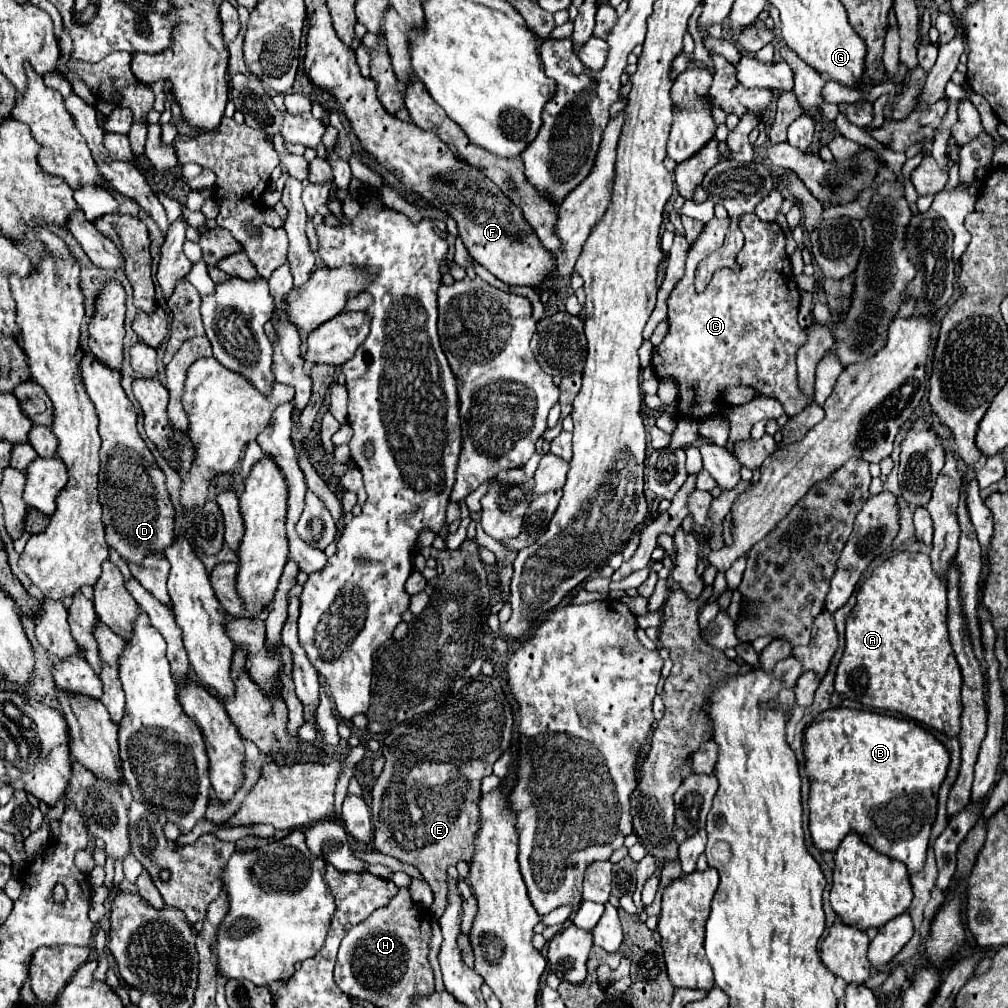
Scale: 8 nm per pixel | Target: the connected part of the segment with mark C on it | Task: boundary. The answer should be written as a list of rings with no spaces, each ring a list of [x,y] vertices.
[[[755,213],[741,217],[741,231],[745,235],[745,245],[737,253],[737,263],[741,265],[741,273],[731,271],[729,267],[717,269],[713,273],[711,283],[703,293],[695,293],[693,289],[693,277],[695,267],[701,259],[709,257],[713,251],[723,247],[727,221],[711,219],[705,223],[701,235],[697,237],[695,245],[687,251],[687,271],[683,279],[675,285],[671,291],[671,297],[667,301],[669,305],[669,333],[663,339],[659,347],[653,349],[651,365],[657,371],[659,377],[673,377],[679,383],[679,411],[683,417],[693,417],[697,421],[707,419],[711,415],[721,413],[721,401],[713,399],[717,397],[725,387],[729,385],[751,385],[761,395],[775,397],[783,403],[785,413],[789,417],[801,413],[809,401],[801,395],[797,387],[797,351],[801,349],[801,343],[805,343],[807,335],[797,323],[797,307],[799,307],[799,289],[795,285],[795,277],[787,269],[787,253],[785,253],[785,231],[779,227],[773,227],[773,223],[761,221]]]

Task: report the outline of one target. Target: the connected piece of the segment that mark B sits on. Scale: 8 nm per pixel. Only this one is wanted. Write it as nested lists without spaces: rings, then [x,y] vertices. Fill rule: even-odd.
[[[829,709],[825,711],[819,721],[813,721],[807,731],[805,731],[805,775],[809,777],[811,789],[809,789],[809,831],[811,831],[811,839],[813,845],[821,851],[835,851],[839,847],[839,843],[843,841],[845,835],[849,833],[857,833],[861,835],[875,851],[897,859],[901,863],[907,865],[909,873],[917,873],[923,869],[925,865],[925,853],[927,853],[927,845],[929,845],[929,835],[931,835],[931,827],[935,823],[935,813],[937,813],[937,791],[947,775],[947,767],[949,767],[949,753],[947,749],[935,739],[935,735],[931,735],[929,731],[925,731],[923,727],[919,727],[915,721],[907,721],[907,719],[899,719],[899,717],[891,717],[891,715],[881,715],[881,713],[871,713],[871,711],[851,711],[851,709]]]

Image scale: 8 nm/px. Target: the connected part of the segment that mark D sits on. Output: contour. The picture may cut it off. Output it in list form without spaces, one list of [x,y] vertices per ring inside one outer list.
[[[85,351],[81,361],[81,375],[87,395],[91,397],[97,409],[99,435],[103,439],[99,451],[101,457],[99,503],[103,507],[105,541],[125,561],[133,563],[129,565],[133,577],[155,599],[171,607],[171,599],[165,587],[169,575],[169,561],[163,555],[149,555],[149,553],[165,553],[165,549],[173,545],[175,539],[175,507],[165,487],[165,473],[157,467],[155,457],[151,455],[151,451],[147,449],[145,441],[137,431],[137,413],[121,387],[121,373],[109,369],[101,361],[93,359],[91,353]]]

